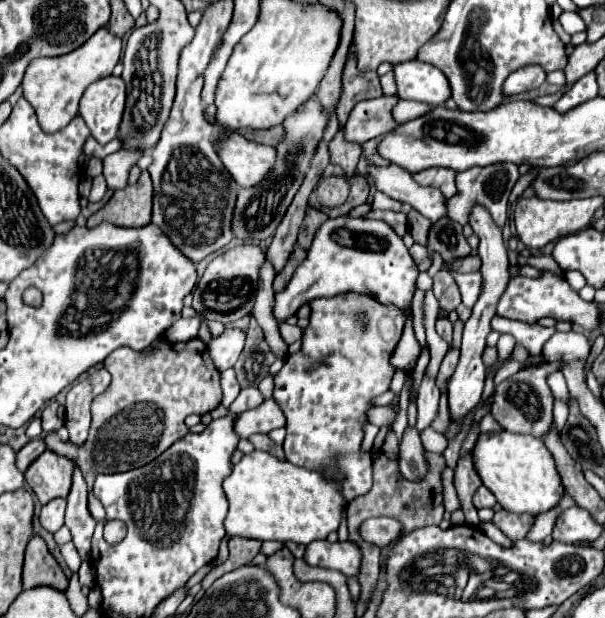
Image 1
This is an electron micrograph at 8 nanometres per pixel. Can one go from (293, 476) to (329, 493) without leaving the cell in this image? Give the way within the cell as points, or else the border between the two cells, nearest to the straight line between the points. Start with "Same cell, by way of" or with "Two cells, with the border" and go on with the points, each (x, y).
Same cell, by way of (305, 478)

